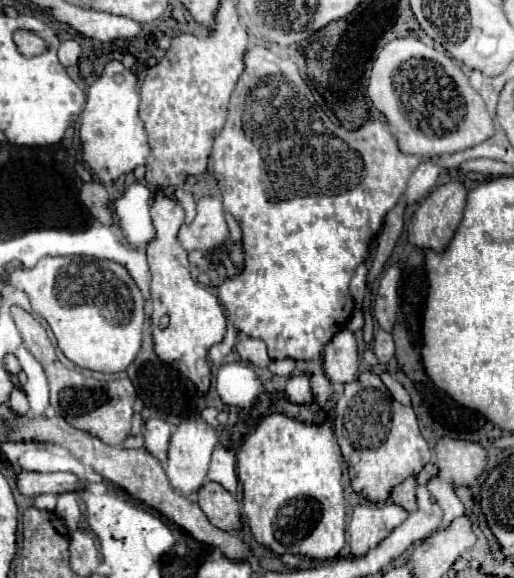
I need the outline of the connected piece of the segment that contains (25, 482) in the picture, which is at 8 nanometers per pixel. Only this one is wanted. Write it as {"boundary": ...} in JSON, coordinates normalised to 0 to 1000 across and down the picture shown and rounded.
{"boundary":[[[41,818],[33,843],[45,856],[68,860],[84,853],[130,853],[154,846],[154,825],[142,818]]]}

